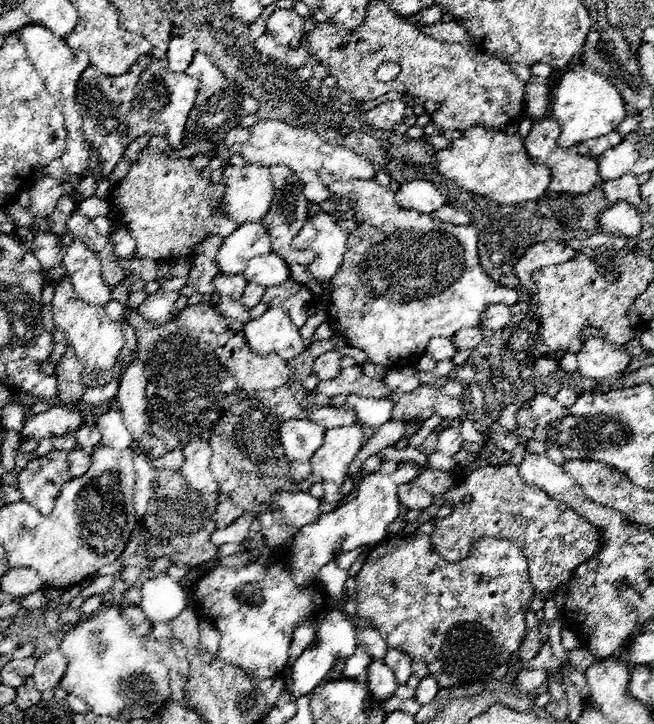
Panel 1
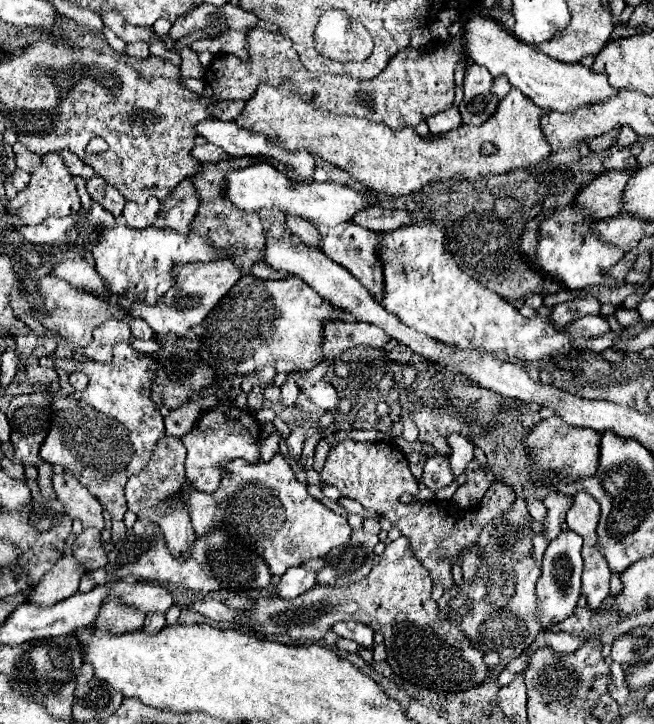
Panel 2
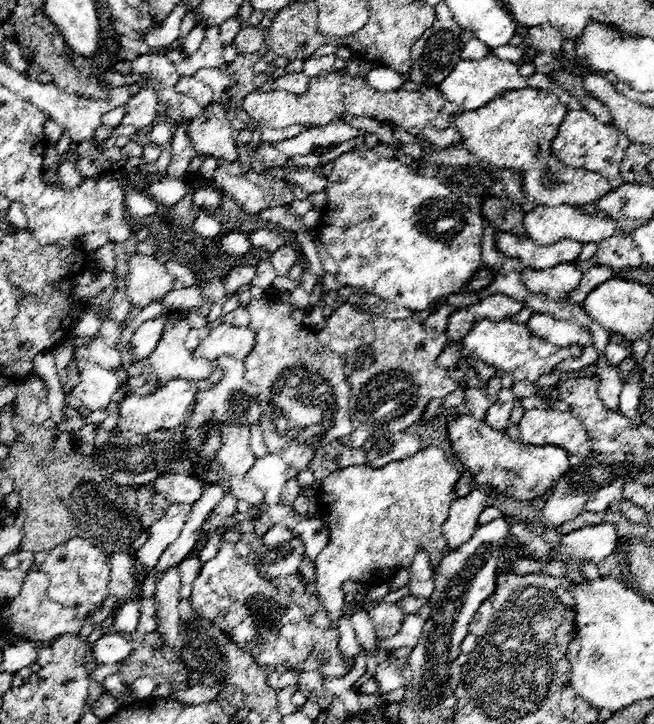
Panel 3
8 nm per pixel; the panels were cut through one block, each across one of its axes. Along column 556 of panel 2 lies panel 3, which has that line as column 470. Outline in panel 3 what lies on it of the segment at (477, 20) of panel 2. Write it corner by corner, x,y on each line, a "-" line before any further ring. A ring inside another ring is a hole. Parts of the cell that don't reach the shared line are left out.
488,54
482,60
462,60
454,66
454,70
442,80
442,84
438,86
438,90
454,104
458,104
464,112
470,110
478,110
482,106
486,106
490,100
494,100
496,96
500,96
502,92
508,90
522,90
528,88
528,82
524,76
520,76
518,66
514,62
508,60
498,60
496,56

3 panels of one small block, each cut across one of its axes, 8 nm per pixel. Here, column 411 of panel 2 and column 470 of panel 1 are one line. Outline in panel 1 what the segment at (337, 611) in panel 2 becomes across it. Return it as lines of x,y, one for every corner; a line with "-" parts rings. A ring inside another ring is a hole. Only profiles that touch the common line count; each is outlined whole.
406,536
388,538
378,542
364,560
362,570
356,574
358,594
356,610
362,618
372,618
378,630
384,634
386,644
400,648
414,660
426,660
430,674
438,680
440,688
464,686
472,682
484,682
490,678
502,678
508,670
508,660
524,638
526,622
524,614
530,608
534,586
528,578
528,562
524,554
504,538
480,538
472,544
468,558
460,562
448,562
436,550
432,550
430,536
-
492,660
494,666
452,666
448,662
480,662

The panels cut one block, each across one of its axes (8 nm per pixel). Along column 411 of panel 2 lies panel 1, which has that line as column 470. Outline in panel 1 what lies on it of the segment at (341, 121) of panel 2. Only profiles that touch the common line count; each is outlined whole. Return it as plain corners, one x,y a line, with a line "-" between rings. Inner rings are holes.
468,128
462,138
454,140
448,148
438,150
432,158
438,174
452,180
464,192
486,196
498,204
520,204
540,198
550,184
548,166
532,164
518,134
506,134
500,130

